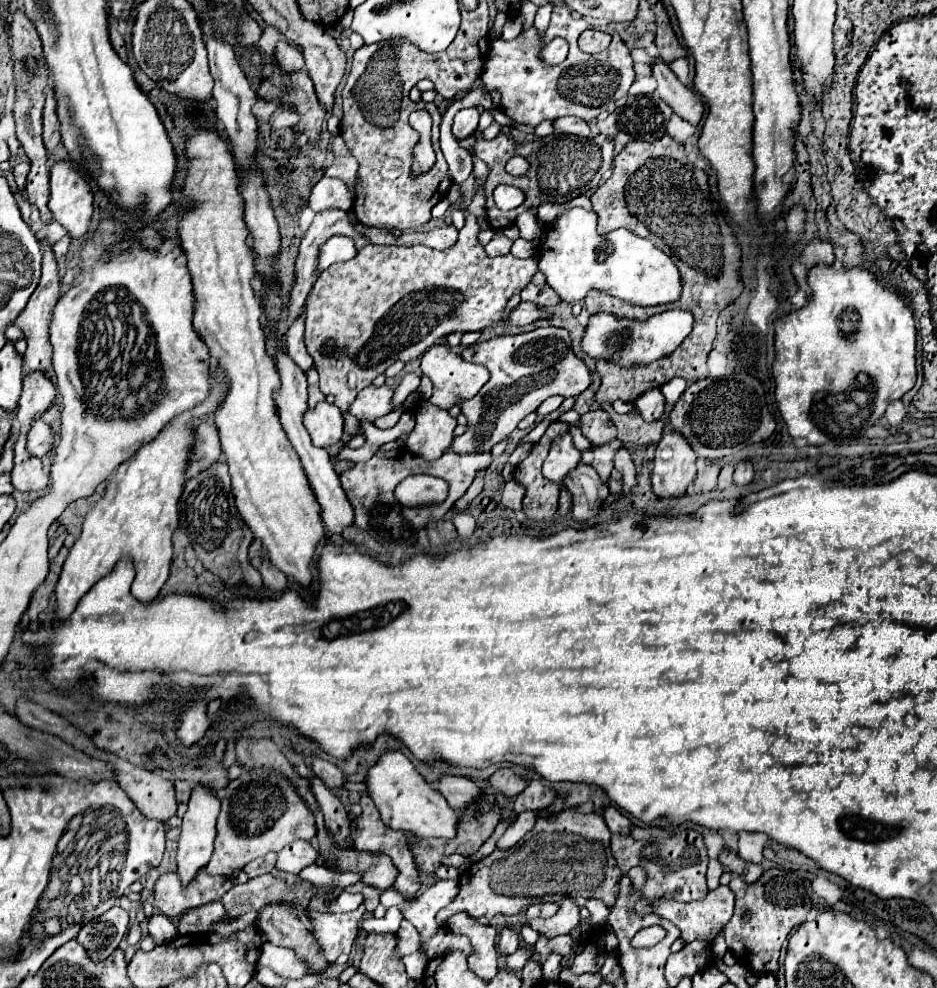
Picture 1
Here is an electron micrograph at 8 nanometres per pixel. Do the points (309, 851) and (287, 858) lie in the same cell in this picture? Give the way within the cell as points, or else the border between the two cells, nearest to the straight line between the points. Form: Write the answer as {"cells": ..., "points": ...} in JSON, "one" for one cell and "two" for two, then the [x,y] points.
{"cells":"one","points":[[294,860]]}

